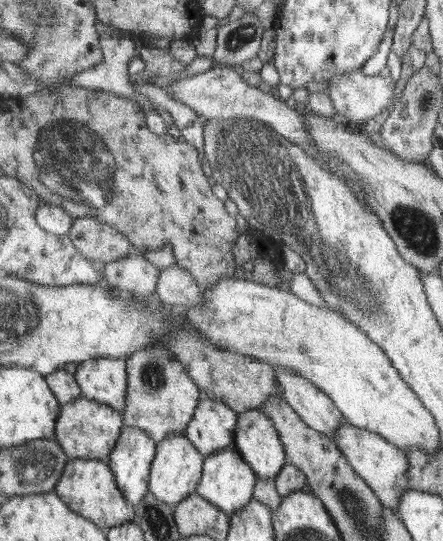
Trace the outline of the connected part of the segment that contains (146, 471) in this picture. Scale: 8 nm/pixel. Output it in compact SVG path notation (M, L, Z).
M124 426L121 439L107 459L118 486L132 504L140 504L149 490L157 443L143 428Z

